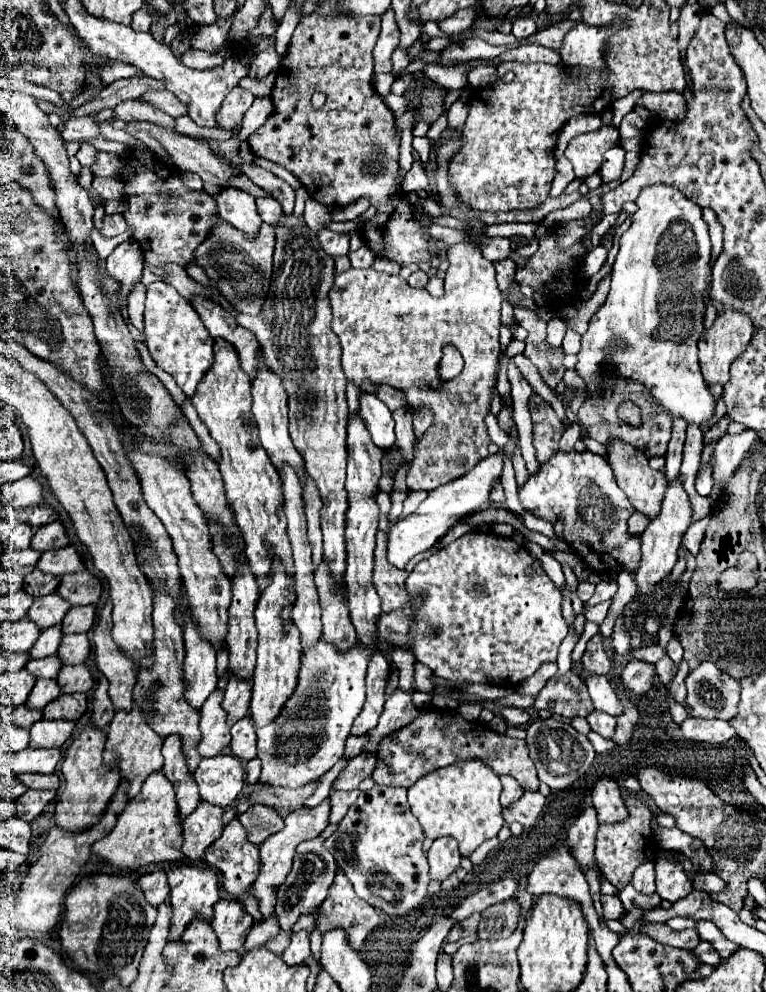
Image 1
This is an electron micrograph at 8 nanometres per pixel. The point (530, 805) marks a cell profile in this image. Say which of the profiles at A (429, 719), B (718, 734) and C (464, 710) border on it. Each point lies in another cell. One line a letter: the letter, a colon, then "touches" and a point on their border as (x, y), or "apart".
A: touches (529, 790)
B: apart
C: apart

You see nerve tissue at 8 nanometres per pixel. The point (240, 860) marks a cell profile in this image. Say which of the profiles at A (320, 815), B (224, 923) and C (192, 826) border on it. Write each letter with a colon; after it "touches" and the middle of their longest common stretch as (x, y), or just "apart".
A: touches (260, 868)
B: touches (231, 897)
C: touches (212, 842)

